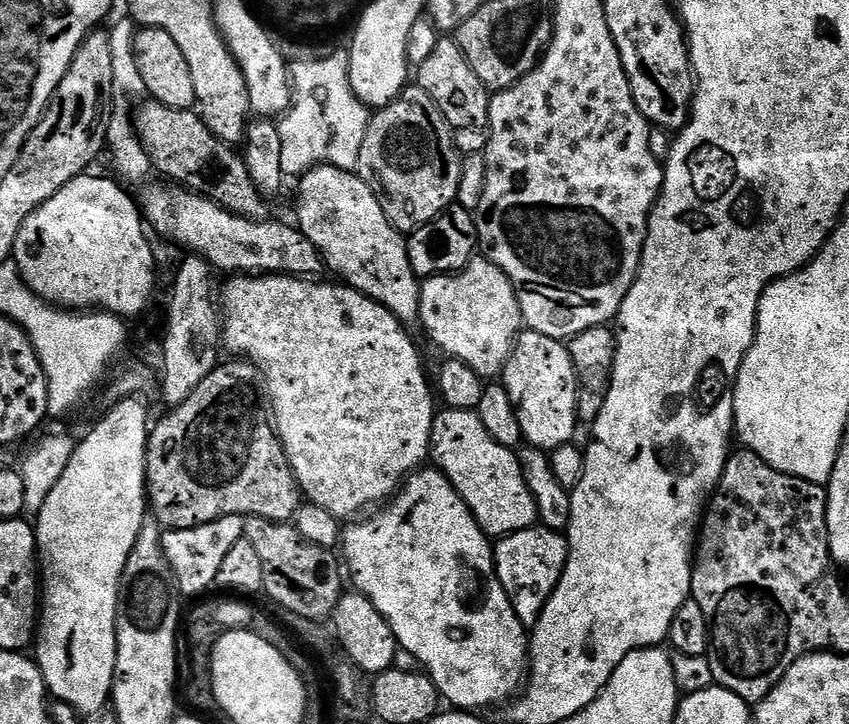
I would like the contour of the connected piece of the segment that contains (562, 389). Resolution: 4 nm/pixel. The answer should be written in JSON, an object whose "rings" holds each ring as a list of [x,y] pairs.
{"rings":[[[531,330],[521,331],[504,367],[502,383],[510,394],[510,402],[514,402],[518,426],[522,426],[527,443],[551,450],[577,439],[576,371],[565,341]]]}

